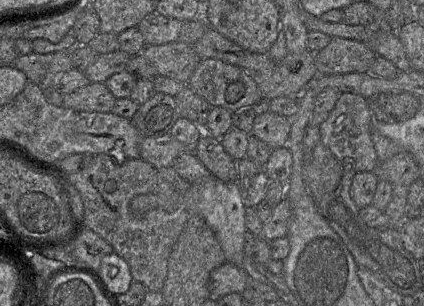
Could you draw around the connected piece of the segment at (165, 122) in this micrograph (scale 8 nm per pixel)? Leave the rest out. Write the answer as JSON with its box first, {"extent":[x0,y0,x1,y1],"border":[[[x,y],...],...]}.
{"extent":[130,92,179,137],"border":[[[156,92],[130,120],[141,137],[161,137],[170,133],[179,118],[175,97]]]}

